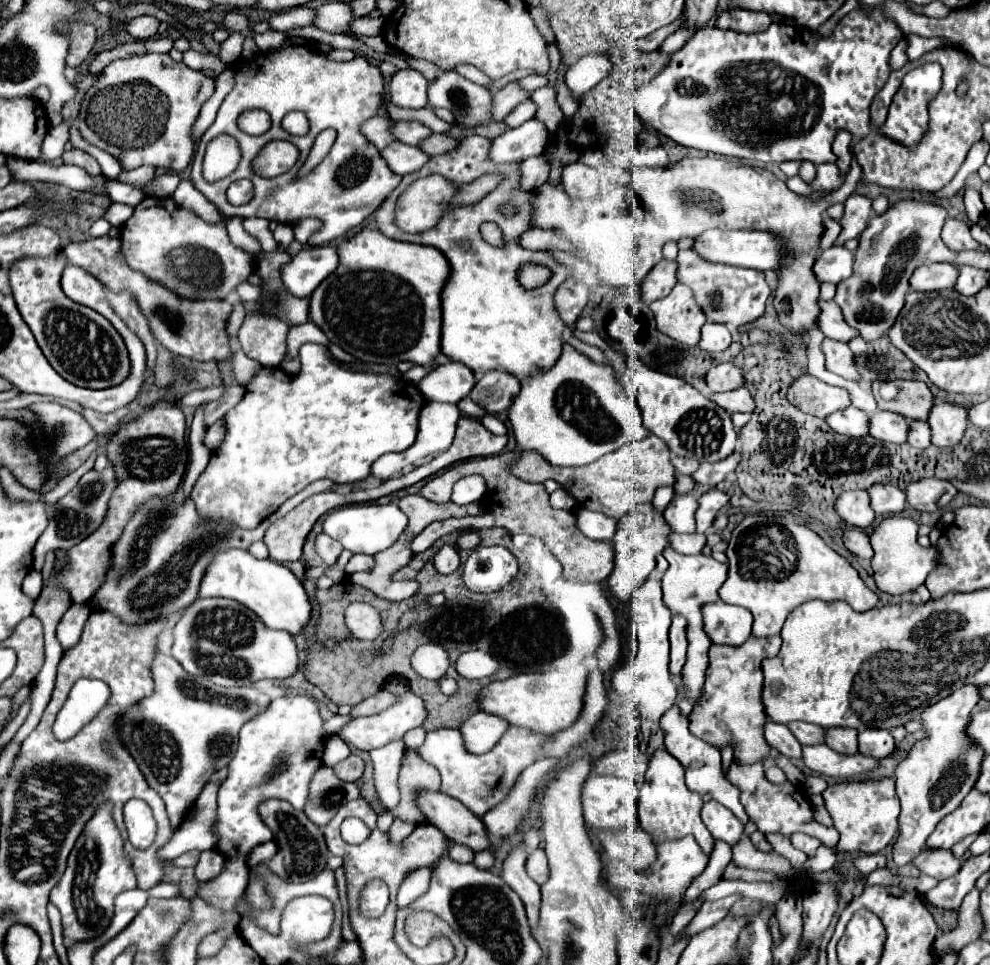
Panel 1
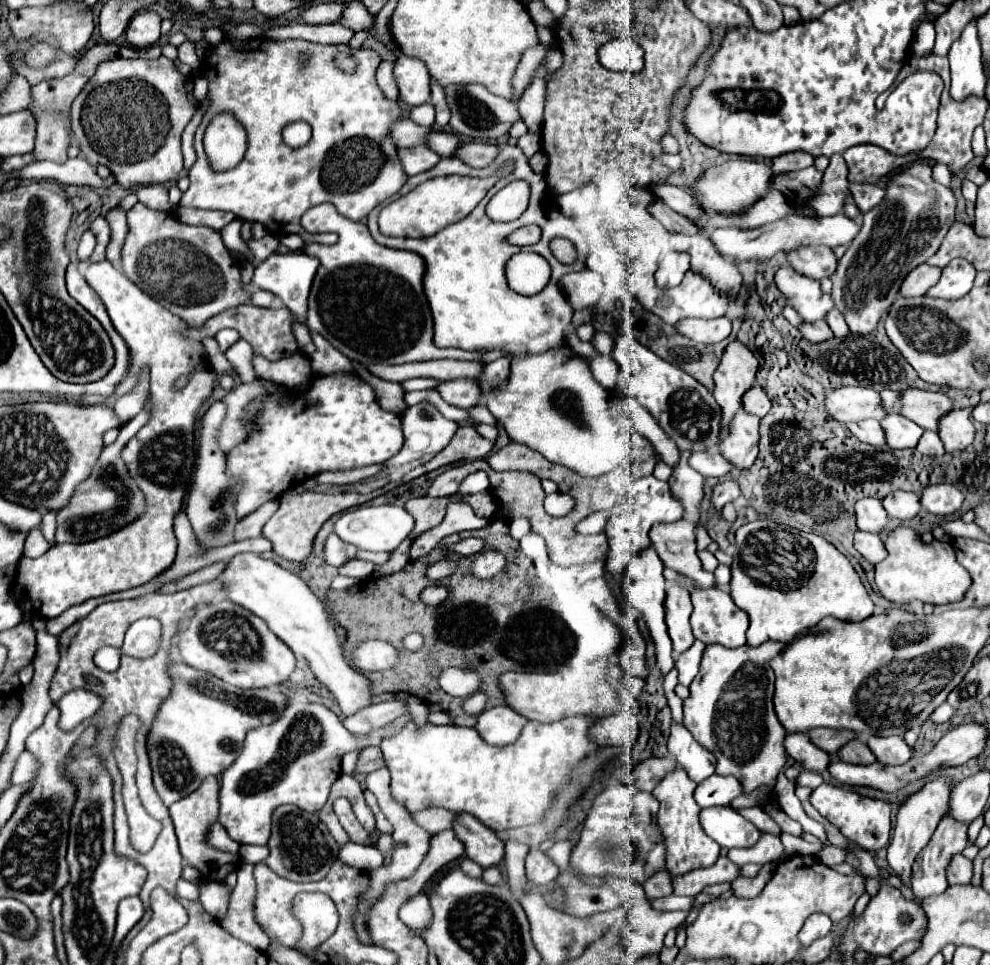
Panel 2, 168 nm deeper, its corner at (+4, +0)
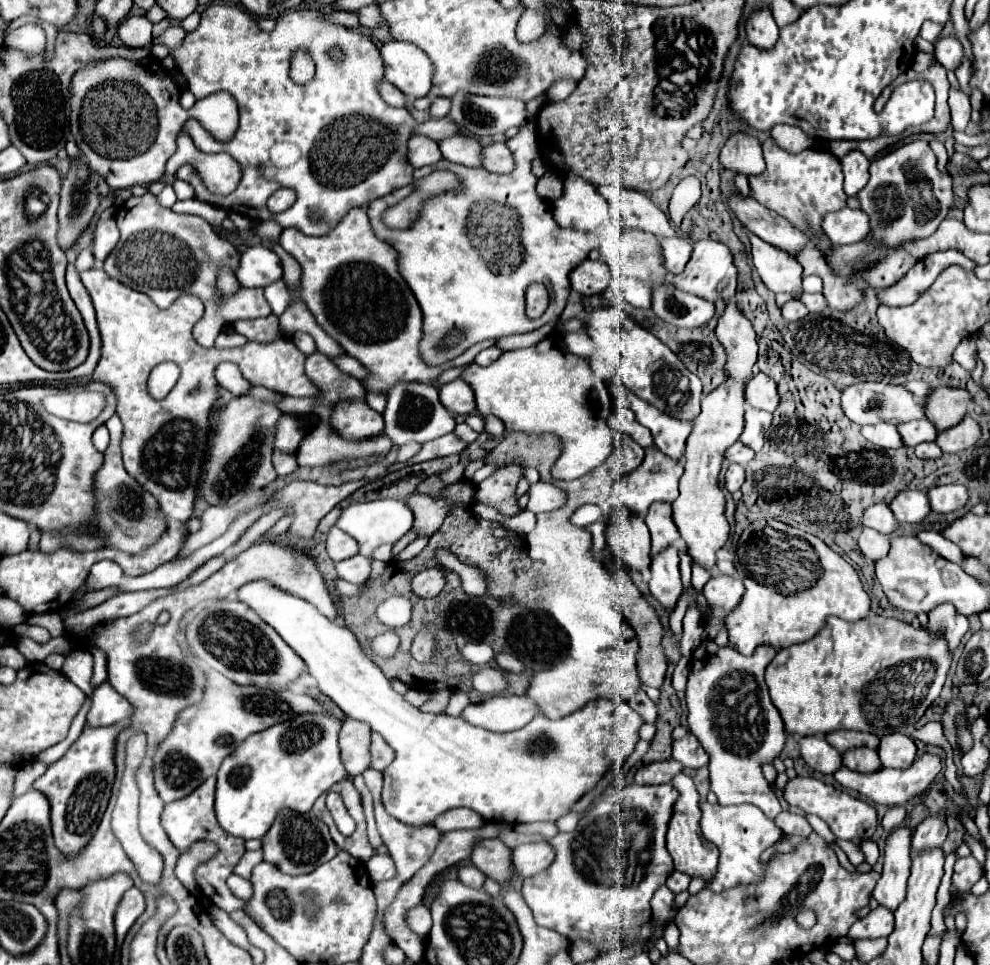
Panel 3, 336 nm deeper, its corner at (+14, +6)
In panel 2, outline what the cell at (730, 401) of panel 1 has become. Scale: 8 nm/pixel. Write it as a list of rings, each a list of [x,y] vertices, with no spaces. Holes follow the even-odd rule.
[[[751,386],[745,392],[745,396],[743,396],[743,410],[745,412],[763,418],[769,408],[771,408],[771,400],[767,400],[767,394],[759,386]]]

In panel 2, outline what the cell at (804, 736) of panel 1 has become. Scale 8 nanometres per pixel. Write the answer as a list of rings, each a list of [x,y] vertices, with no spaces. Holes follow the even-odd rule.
[[[811,728],[807,732],[807,736],[821,750],[835,754],[847,740],[855,738],[855,732],[851,732],[851,730],[831,730],[831,728]]]

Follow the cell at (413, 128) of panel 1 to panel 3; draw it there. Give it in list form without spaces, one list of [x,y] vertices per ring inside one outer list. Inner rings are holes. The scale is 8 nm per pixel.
[[[457,134],[453,138],[447,138],[445,142],[439,142],[443,158],[449,162],[457,162],[469,168],[483,166],[483,146],[473,136]]]

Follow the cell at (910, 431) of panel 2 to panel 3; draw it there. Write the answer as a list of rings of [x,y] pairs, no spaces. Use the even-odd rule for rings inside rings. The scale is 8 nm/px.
[[[917,420],[917,422],[909,422],[907,430],[901,430],[901,434],[905,436],[905,444],[907,446],[917,446],[921,442],[935,442],[937,438],[937,428],[933,422],[925,420]],[[905,432],[905,434],[903,434]]]

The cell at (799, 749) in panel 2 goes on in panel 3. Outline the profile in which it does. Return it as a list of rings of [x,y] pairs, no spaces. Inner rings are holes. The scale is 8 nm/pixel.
[[[801,738],[801,756],[803,760],[823,774],[835,774],[843,766],[841,752],[835,750],[825,738]]]

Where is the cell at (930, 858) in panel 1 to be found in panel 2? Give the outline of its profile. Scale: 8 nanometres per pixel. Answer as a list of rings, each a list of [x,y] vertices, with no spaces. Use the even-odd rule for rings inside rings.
[[[955,854],[949,860],[947,868],[945,868],[945,876],[947,876],[949,886],[953,886],[953,884],[969,884],[971,876],[973,876],[971,860],[967,860],[963,854]]]

